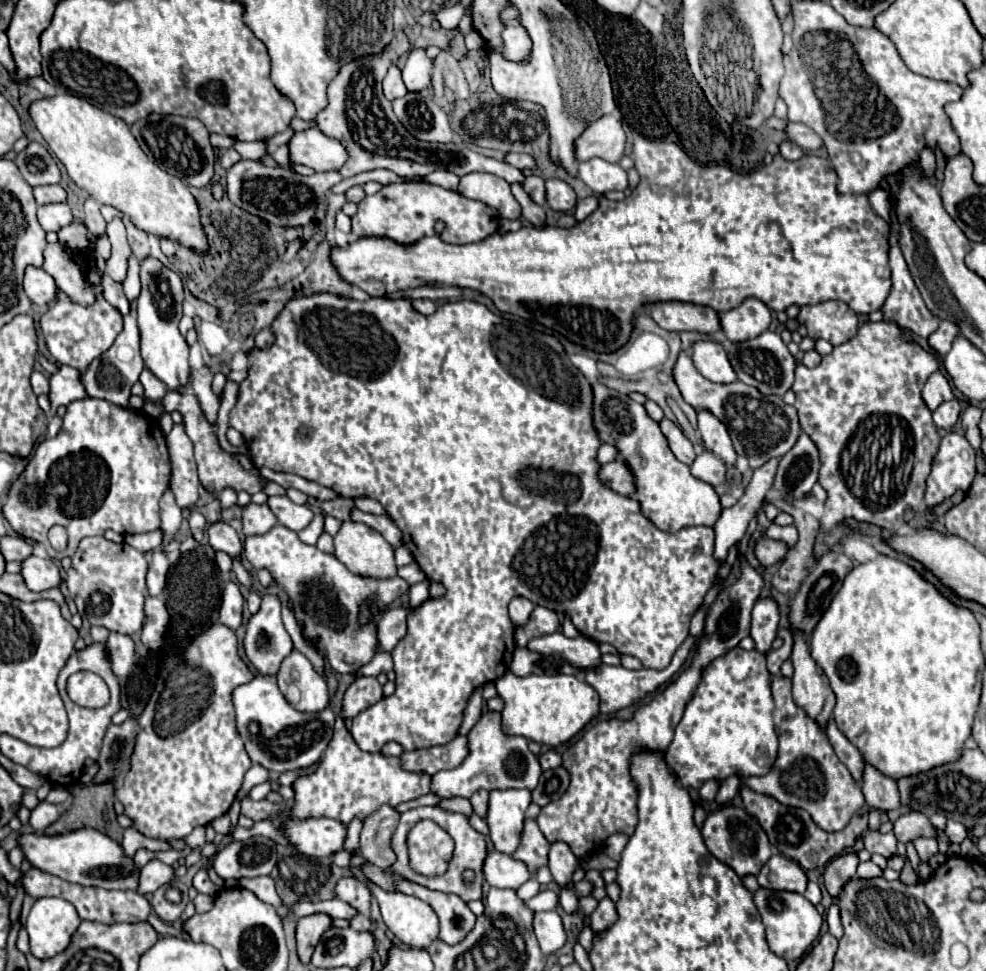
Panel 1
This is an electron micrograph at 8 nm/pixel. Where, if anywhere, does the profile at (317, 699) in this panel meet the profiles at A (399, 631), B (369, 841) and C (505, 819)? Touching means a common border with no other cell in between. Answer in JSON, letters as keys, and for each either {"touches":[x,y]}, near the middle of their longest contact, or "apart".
{"A":"apart","B":"apart","C":"apart"}

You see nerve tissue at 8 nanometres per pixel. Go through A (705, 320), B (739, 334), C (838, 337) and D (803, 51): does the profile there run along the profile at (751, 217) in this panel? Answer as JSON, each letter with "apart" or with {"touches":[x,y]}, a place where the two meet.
{"A":{"touches":[682,301]},"B":{"touches":[745,299]},"C":{"touches":[834,299]},"D":{"touches":[838,181]}}

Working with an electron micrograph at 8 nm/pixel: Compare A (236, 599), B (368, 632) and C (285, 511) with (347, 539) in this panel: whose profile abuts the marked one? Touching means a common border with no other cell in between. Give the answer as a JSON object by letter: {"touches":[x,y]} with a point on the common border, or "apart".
{"A":"apart","B":{"touches":[360,575]},"C":"apart"}

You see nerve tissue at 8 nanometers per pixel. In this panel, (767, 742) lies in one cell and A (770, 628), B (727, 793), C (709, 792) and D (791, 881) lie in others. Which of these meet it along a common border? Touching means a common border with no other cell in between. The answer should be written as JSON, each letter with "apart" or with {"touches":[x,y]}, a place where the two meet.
{"A":{"touches":[759,652]},"B":{"touches":[733,775]},"C":{"touches":[707,781]},"D":"apart"}

